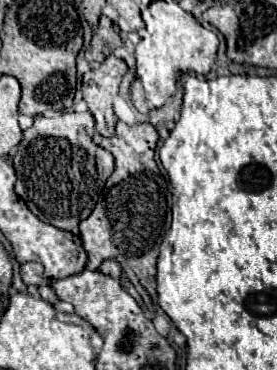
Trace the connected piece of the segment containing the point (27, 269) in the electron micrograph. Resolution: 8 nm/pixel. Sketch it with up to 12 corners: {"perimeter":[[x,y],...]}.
{"perimeter":[[39,262],[21,264],[25,284],[47,284]]}

